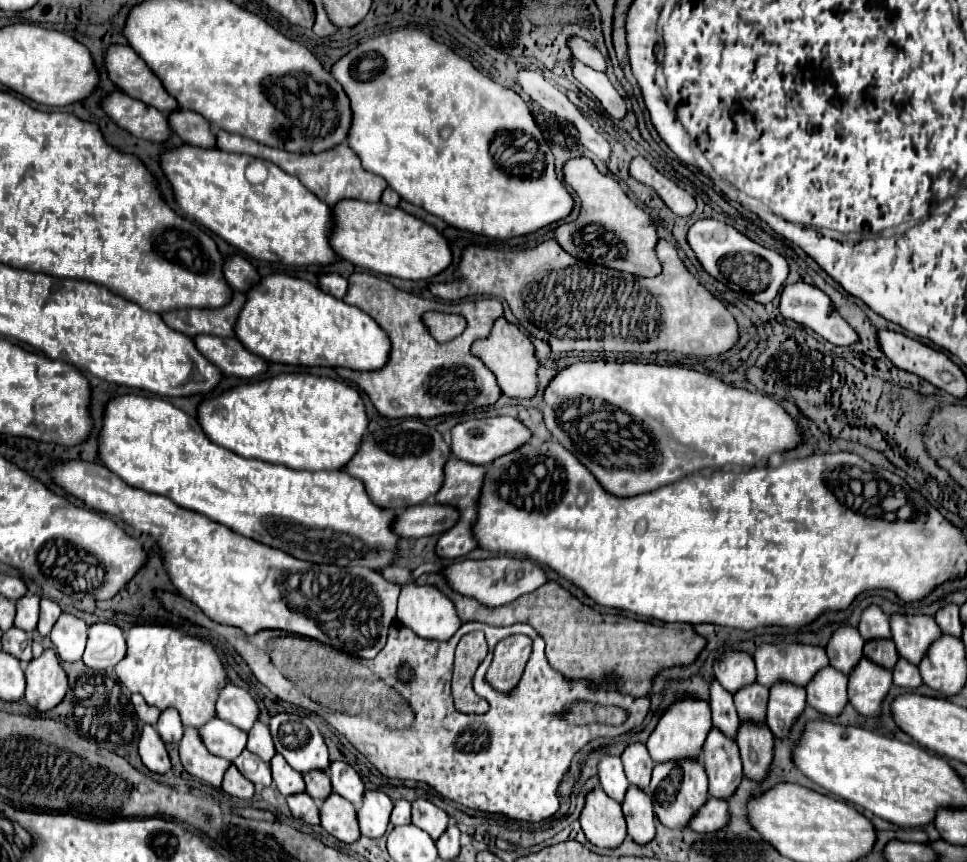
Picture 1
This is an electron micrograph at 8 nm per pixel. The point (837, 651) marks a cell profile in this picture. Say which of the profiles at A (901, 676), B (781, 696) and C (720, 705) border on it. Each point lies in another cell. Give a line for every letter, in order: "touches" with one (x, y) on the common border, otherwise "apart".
A: apart
B: apart
C: apart

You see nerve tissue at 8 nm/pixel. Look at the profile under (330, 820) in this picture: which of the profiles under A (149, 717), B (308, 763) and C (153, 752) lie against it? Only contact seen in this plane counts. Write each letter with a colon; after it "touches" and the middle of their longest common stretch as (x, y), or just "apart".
A: apart
B: apart
C: apart

